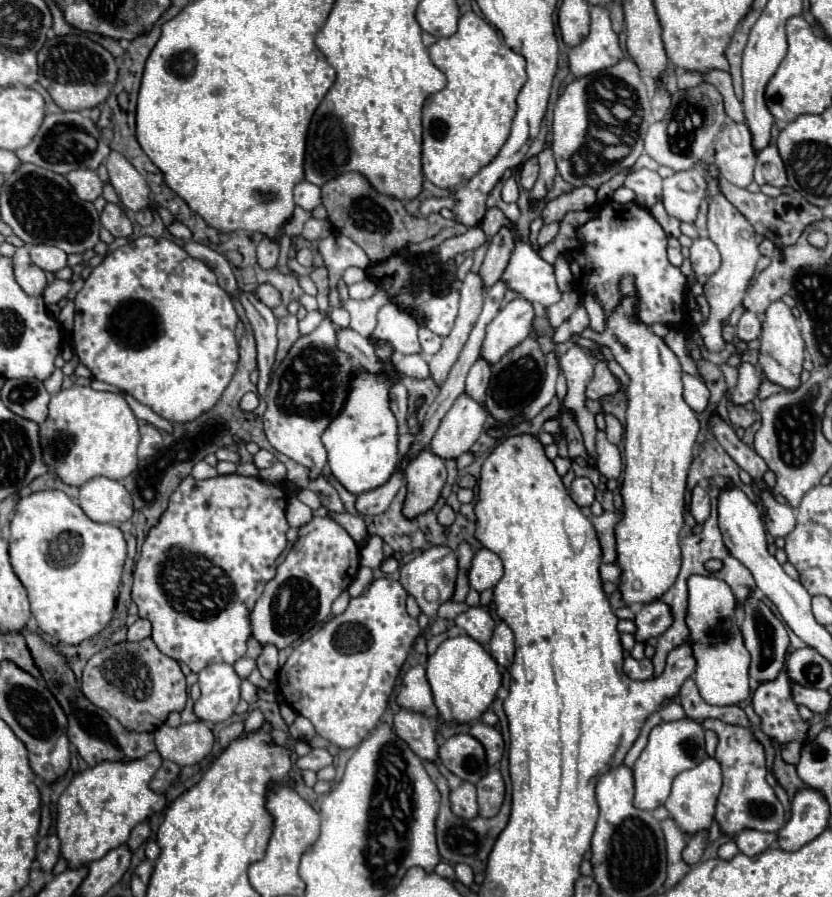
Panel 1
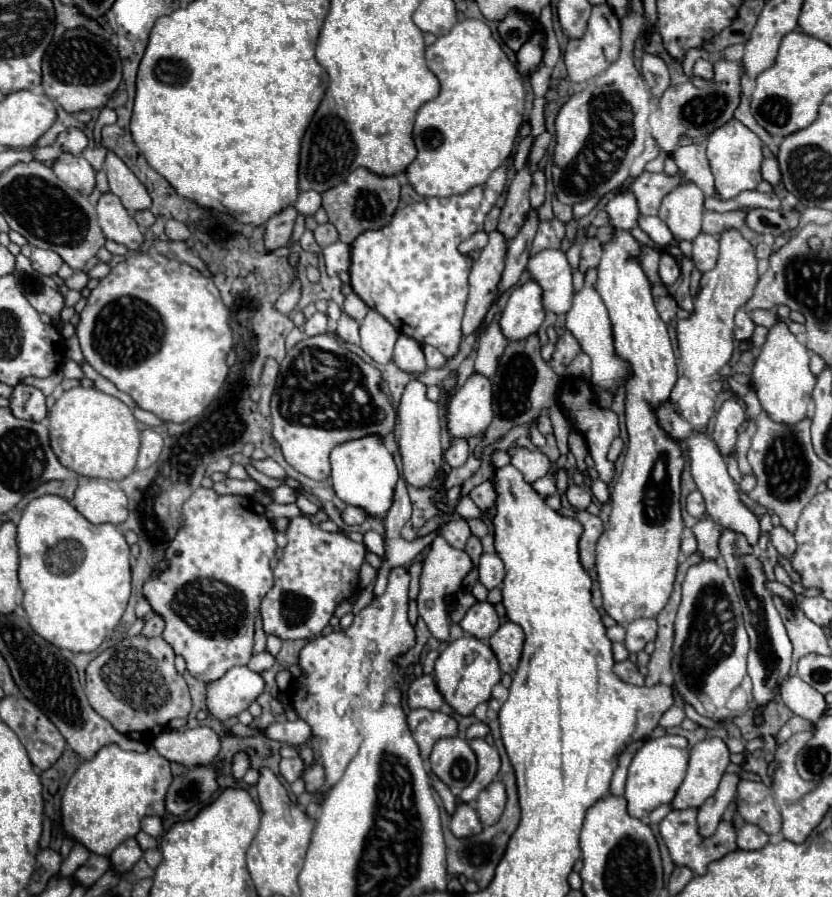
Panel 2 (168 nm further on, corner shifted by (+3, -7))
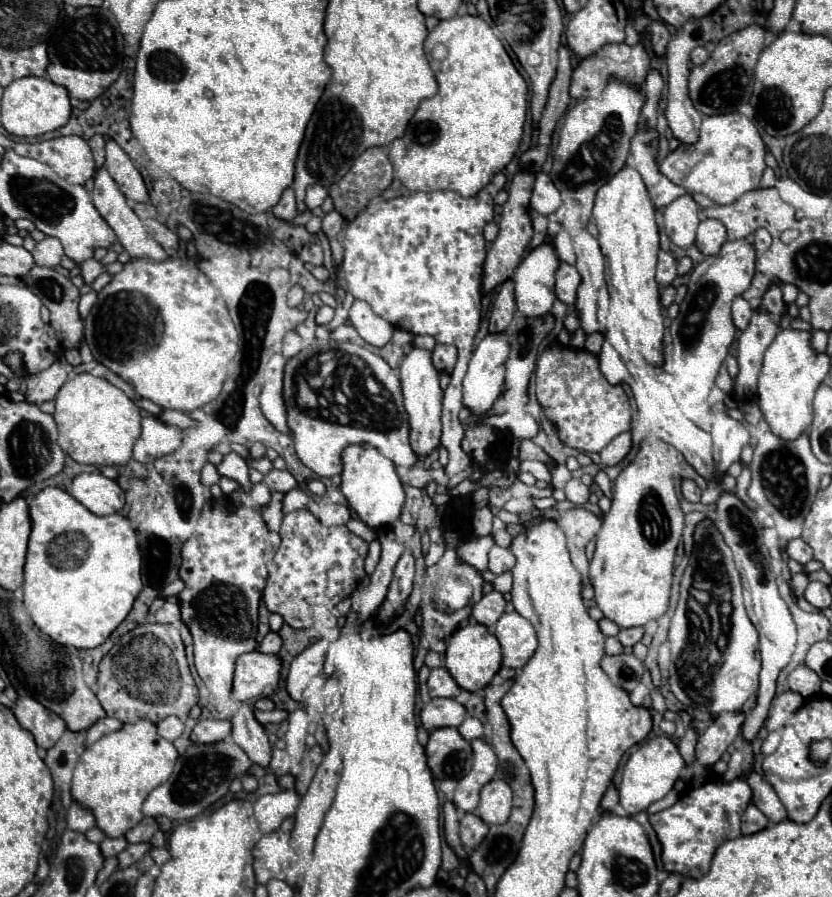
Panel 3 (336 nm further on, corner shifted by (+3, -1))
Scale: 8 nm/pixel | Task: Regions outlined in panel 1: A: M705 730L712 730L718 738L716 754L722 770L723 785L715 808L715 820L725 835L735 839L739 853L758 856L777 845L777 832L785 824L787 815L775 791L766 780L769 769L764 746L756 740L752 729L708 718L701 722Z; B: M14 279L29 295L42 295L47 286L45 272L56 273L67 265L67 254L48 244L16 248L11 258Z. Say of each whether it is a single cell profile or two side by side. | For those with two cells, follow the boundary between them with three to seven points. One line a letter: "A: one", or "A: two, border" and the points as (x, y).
A: two, border (776, 833), (757, 829), (743, 829), (735, 838)
B: two, border (27, 245), (29, 257), (44, 272)

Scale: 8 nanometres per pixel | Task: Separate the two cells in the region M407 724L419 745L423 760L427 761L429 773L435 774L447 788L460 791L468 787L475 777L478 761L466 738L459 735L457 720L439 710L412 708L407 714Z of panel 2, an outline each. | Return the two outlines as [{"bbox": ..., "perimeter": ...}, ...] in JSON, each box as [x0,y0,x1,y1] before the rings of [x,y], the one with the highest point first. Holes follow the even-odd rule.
[{"bbox":[407,708,459,761],"perimeter":[[[412,708],[407,714],[407,724],[426,761],[439,738],[459,735],[457,720],[439,710]]]},{"bbox":[427,735,477,791],"perimeter":[[[460,735],[439,738],[427,760],[429,773],[435,774],[447,788],[453,787],[457,791],[468,787],[475,777],[477,767],[475,752],[466,738]]]}]

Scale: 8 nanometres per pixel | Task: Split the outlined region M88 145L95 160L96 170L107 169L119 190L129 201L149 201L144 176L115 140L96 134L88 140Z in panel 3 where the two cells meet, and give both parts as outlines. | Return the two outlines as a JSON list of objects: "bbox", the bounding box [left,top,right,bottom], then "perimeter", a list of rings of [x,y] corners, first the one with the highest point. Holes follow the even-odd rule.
[{"bbox":[88,134,106,170],"perimeter":[[[96,134],[88,140],[89,148],[91,149],[93,158],[95,160],[96,170],[104,168],[106,161],[106,138]]]},{"bbox":[104,138,150,201],"perimeter":[[[110,138],[106,140],[104,169],[107,169],[119,190],[129,201],[149,201],[150,196],[144,176],[135,168],[127,153]]]}]

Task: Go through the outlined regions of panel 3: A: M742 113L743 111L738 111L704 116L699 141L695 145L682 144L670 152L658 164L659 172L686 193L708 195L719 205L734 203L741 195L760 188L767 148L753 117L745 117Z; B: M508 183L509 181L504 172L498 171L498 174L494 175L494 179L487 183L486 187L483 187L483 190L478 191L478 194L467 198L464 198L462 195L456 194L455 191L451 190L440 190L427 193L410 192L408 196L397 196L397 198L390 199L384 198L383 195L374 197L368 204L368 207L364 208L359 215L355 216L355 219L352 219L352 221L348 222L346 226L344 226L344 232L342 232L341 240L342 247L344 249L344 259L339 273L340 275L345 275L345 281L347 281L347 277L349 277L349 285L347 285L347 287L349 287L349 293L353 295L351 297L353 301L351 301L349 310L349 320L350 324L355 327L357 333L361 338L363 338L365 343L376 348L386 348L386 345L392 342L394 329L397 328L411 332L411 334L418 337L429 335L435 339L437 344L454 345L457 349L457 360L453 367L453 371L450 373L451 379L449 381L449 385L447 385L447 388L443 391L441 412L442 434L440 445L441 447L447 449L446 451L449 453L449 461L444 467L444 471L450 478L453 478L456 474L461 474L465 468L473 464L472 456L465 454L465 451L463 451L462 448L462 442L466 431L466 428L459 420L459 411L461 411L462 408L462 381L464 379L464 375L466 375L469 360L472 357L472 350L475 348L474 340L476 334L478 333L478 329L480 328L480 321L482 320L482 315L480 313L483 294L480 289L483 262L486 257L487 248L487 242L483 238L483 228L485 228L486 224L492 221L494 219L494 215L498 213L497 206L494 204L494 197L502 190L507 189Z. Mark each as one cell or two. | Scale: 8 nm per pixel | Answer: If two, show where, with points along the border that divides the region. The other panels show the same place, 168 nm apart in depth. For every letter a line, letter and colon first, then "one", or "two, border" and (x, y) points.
A: one
B: two, border (353, 300), (364, 300), (375, 313), (396, 327)

